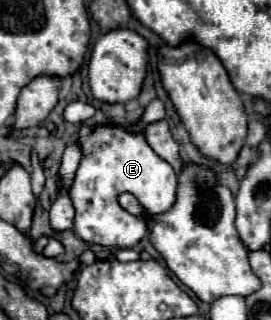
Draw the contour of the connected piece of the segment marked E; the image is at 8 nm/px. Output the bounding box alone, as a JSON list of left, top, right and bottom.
[69,125,177,247]

